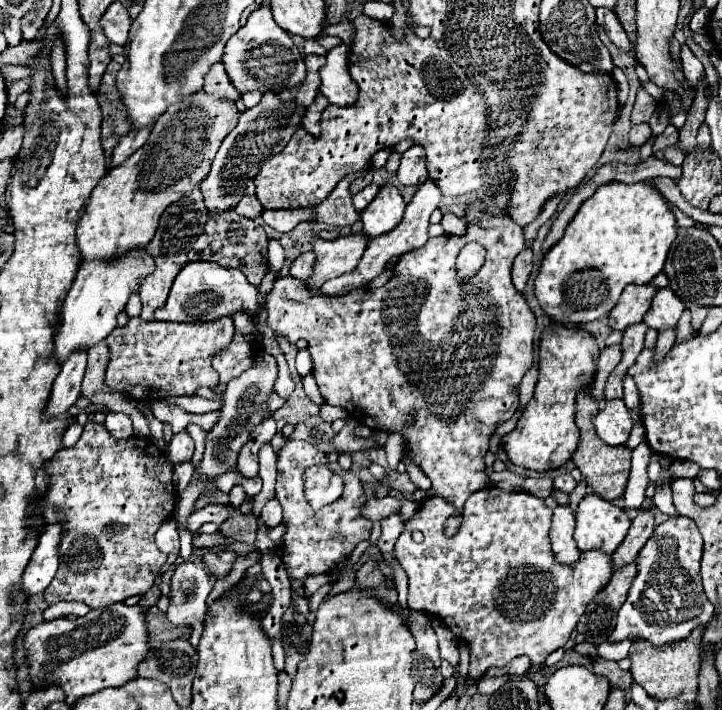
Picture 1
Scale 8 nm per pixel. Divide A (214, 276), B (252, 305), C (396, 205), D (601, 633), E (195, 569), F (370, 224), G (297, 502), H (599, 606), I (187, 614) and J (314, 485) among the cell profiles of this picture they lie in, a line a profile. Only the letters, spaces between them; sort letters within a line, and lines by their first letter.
A B
C F
D H
E I
G
J

